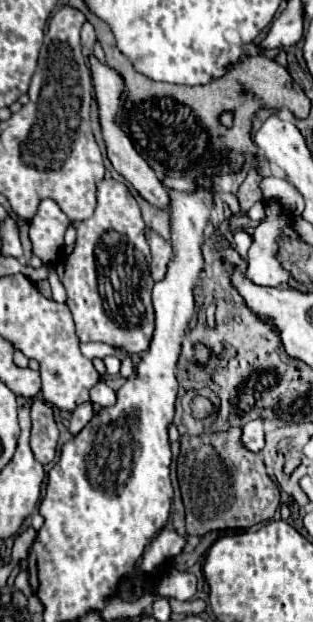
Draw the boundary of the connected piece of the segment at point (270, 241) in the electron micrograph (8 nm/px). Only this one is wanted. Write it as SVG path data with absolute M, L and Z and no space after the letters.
M266 199L264 213L266 217L254 227L252 247L248 249L246 257L248 259L246 277L252 279L256 285L276 287L288 283L290 279L288 271L284 271L284 267L278 261L276 247L278 239L286 237L284 229L292 227L294 219L276 199Z

